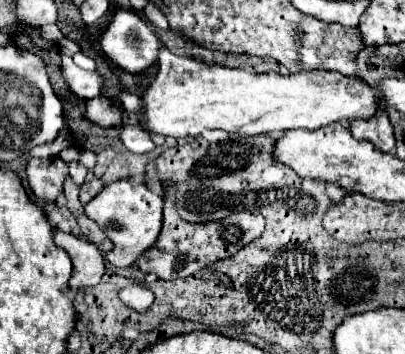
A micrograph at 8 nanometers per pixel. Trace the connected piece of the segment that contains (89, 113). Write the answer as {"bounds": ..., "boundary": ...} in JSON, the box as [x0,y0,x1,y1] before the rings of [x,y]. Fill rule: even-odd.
{"bounds":[84,96,122,128],"boundary":[[[96,96],[92,100],[84,100],[84,118],[102,128],[120,126],[120,116],[122,116],[122,108],[114,104],[110,98]]]}

